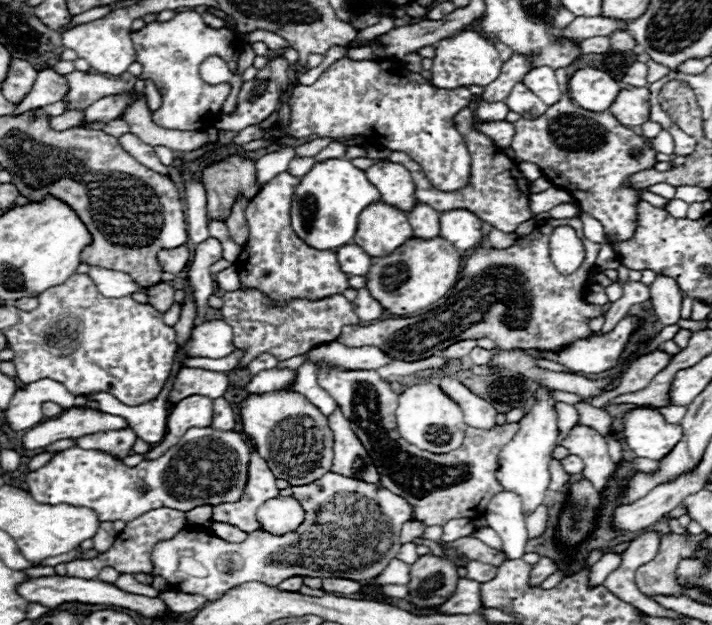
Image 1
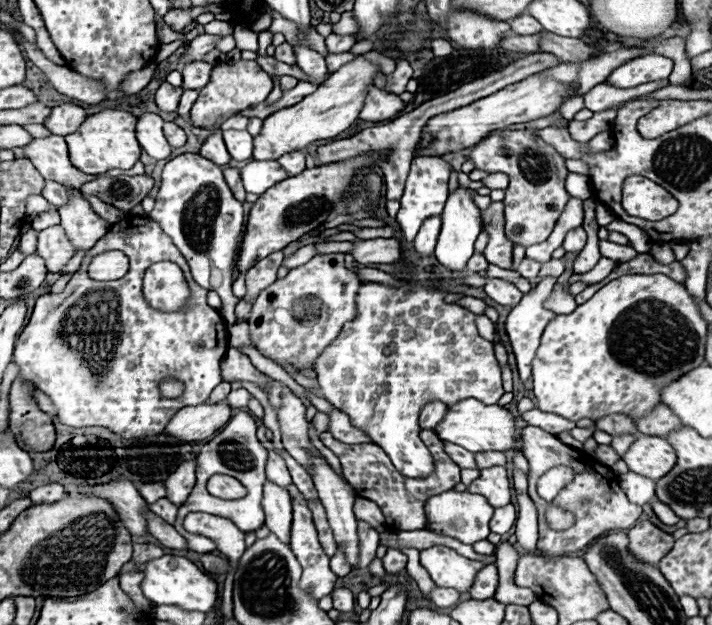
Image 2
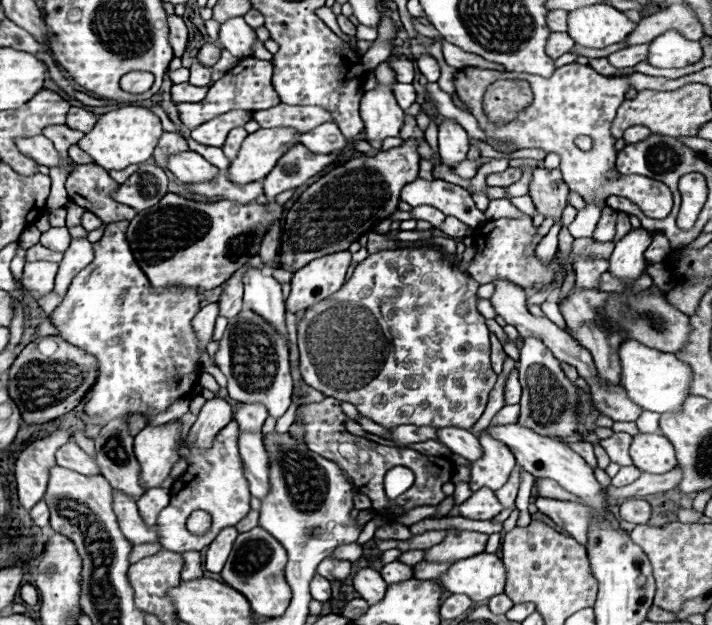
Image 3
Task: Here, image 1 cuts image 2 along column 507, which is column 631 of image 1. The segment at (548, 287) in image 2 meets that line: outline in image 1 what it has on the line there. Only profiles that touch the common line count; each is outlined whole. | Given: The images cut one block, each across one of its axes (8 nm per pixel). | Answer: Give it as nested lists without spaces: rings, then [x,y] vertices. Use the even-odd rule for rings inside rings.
[[[622,318],[618,326],[606,336],[580,338],[558,352],[538,352],[538,350],[524,350],[524,352],[528,352],[534,358],[558,362],[572,372],[598,374],[616,366],[630,334],[638,326],[640,326],[638,318]]]

